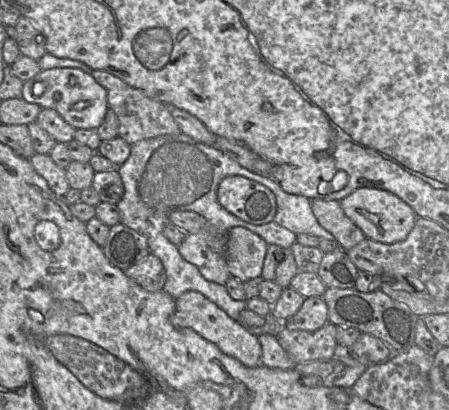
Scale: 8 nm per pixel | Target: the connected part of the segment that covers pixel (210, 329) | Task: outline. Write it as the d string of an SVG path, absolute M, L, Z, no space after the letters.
M186 291L175 299L175 311L171 323L178 328L191 328L204 339L214 343L224 354L249 368L261 365L262 348L258 336L248 332L215 303L197 291Z

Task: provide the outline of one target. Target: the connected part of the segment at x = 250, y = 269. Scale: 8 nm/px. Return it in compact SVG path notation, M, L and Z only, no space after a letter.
M244 227L228 230L226 260L230 275L242 283L261 276L268 244Z

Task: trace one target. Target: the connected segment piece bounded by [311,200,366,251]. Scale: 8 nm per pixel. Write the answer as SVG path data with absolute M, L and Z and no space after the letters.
M311 200L311 208L318 223L336 238L342 250L348 251L366 239L364 232L345 215L340 201Z

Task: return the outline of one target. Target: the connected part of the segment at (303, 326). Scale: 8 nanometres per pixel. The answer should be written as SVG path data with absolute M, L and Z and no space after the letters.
M322 296L309 297L300 309L284 321L290 330L316 331L329 322L328 307Z

